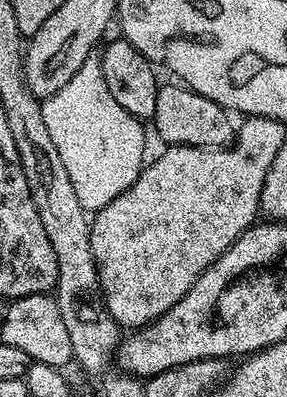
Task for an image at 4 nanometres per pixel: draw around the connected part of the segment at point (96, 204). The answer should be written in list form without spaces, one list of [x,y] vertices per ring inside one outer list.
[[[89,58],[82,62],[82,70],[42,104],[46,130],[54,138],[54,146],[62,154],[62,166],[70,174],[74,194],[86,210],[99,210],[108,201],[118,198],[138,177],[140,160],[141,121],[133,120],[109,96],[106,78],[100,74],[100,61]]]

